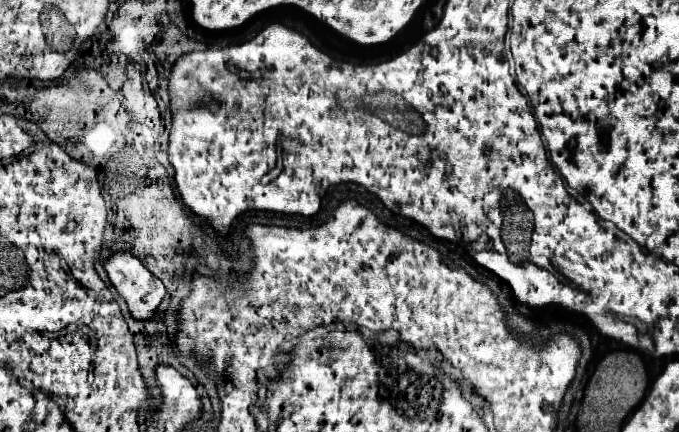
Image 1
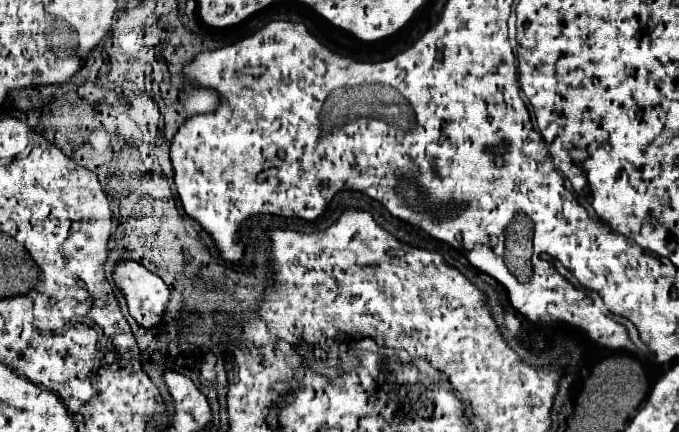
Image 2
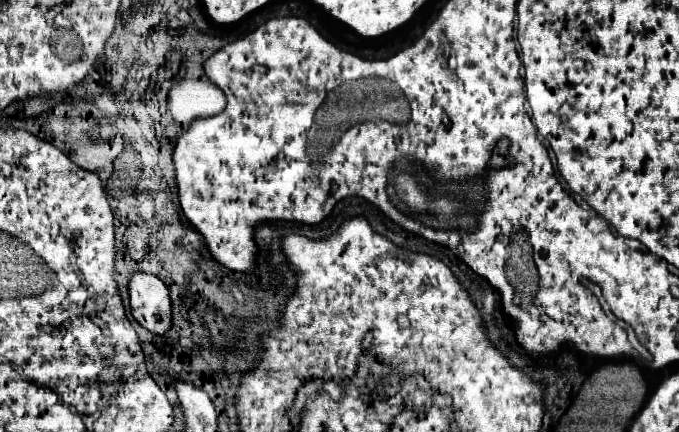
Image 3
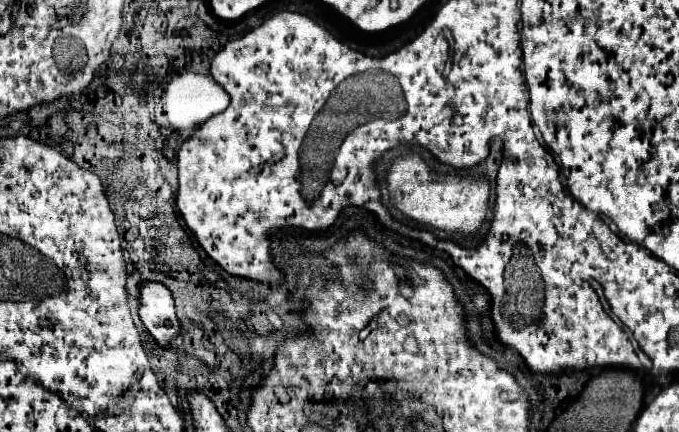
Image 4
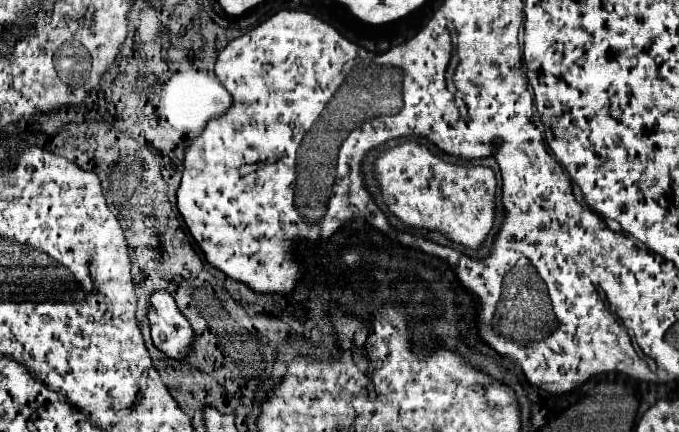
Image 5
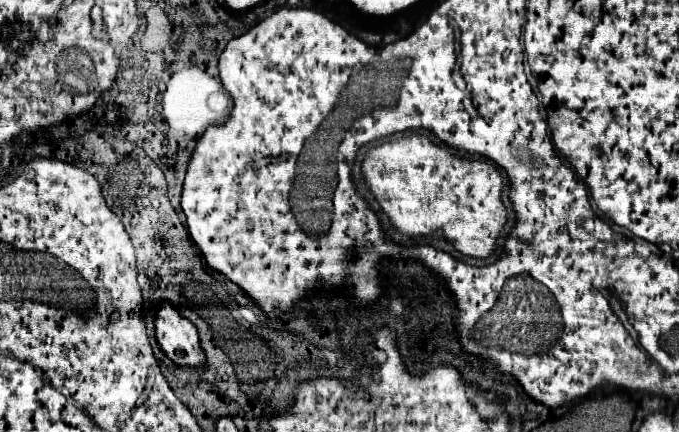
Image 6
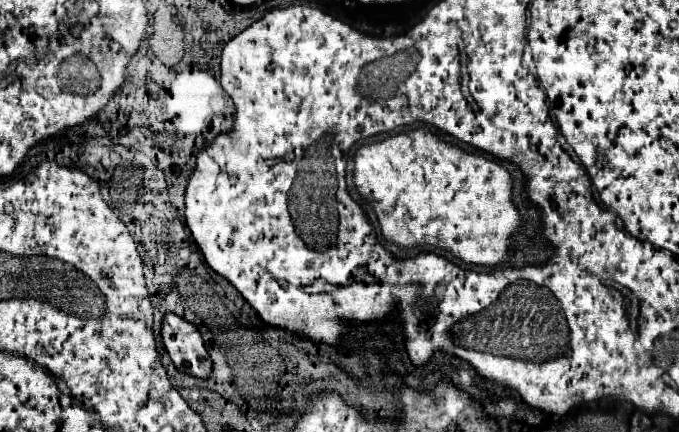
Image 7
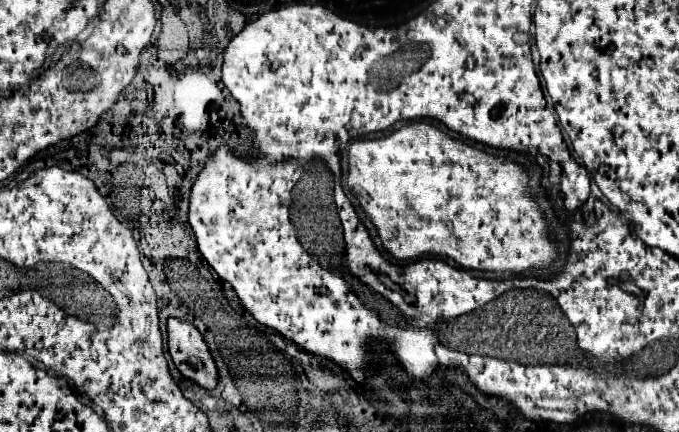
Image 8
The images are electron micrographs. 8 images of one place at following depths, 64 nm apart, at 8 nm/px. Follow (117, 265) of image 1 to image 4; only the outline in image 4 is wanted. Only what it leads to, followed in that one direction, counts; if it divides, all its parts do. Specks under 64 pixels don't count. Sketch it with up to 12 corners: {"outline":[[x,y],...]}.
{"outline":[[142,282],[138,314],[166,346],[180,332],[170,290]]}

